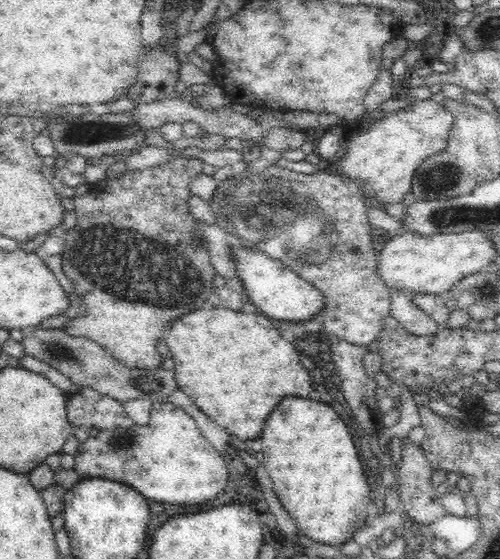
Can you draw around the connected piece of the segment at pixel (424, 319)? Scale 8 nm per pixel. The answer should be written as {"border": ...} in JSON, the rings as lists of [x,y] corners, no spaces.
{"border":[[[390,288],[391,314],[411,335],[436,335],[440,326],[411,302],[410,294],[398,288]]]}

